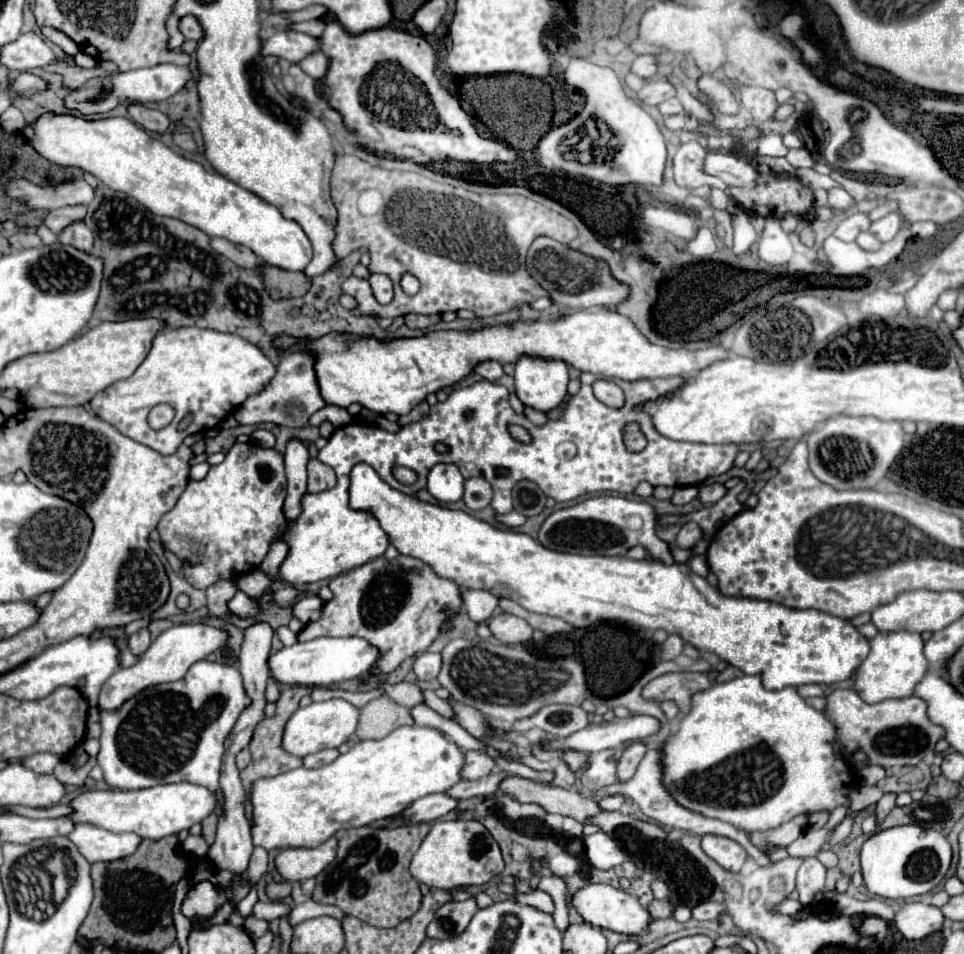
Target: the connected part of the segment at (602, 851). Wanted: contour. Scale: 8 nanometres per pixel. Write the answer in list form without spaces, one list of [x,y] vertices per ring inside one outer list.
[[[597,832],[597,834],[585,836],[583,844],[585,844],[587,860],[591,862],[591,866],[595,866],[599,870],[615,868],[615,866],[619,866],[625,860],[623,850],[605,832]]]

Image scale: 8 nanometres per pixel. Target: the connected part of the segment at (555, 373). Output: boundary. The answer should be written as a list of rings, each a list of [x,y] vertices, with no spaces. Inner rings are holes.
[[[523,356],[515,364],[517,398],[539,412],[557,408],[567,396],[567,364]]]

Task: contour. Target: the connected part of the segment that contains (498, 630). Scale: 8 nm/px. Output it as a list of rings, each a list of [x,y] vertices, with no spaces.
[[[513,614],[493,616],[489,628],[501,644],[527,644],[533,638],[533,628],[527,624],[527,620]]]

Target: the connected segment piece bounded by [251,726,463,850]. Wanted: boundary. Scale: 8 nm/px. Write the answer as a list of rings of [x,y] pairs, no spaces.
[[[401,726],[397,728],[395,732],[391,732],[389,736],[381,738],[381,740],[363,740],[363,742],[357,742],[349,752],[341,754],[335,762],[327,764],[327,766],[321,766],[317,770],[309,770],[309,768],[295,768],[295,770],[289,770],[285,774],[279,774],[279,776],[273,776],[273,778],[261,778],[257,782],[253,782],[251,786],[251,804],[253,804],[253,826],[251,826],[251,836],[253,836],[253,844],[255,846],[263,846],[265,850],[283,850],[283,848],[315,848],[319,844],[323,844],[327,838],[331,838],[335,832],[339,830],[347,830],[347,828],[359,828],[359,826],[367,826],[375,820],[383,820],[383,818],[389,818],[389,816],[395,816],[399,814],[403,808],[407,808],[411,802],[415,802],[417,798],[423,798],[427,794],[435,794],[435,792],[445,792],[447,788],[451,788],[453,784],[457,784],[461,778],[459,778],[459,768],[463,766],[463,754],[461,750],[457,748],[455,742],[451,742],[441,730],[435,730],[435,728],[419,728],[419,726]]]

